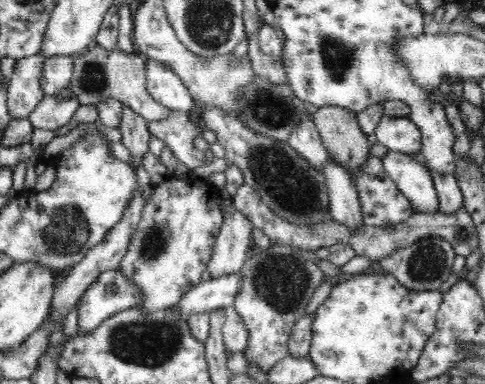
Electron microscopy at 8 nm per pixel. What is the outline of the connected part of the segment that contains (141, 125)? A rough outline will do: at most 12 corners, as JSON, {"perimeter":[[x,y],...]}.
{"perimeter":[[123,104],[120,133],[129,165],[143,167],[152,137],[144,120]]}

